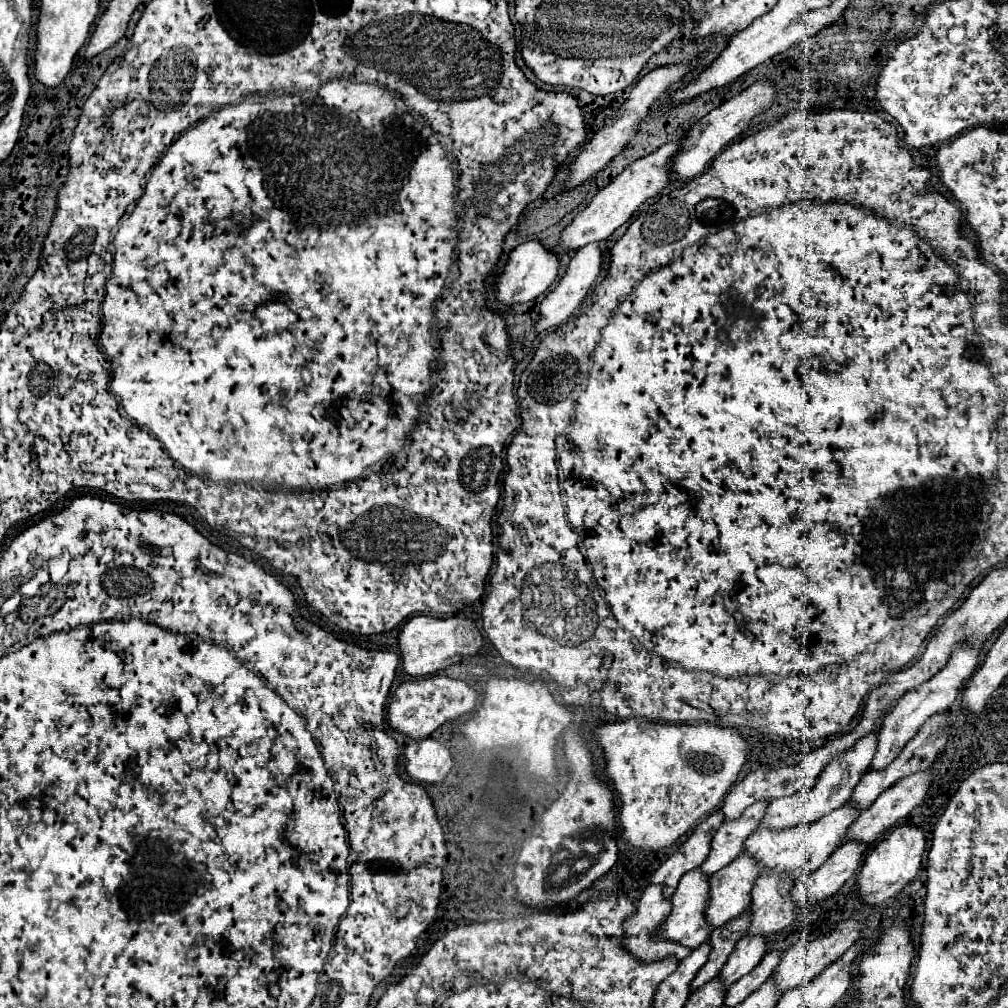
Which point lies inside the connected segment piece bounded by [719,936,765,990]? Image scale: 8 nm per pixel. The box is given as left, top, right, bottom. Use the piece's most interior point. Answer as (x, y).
(749, 950)

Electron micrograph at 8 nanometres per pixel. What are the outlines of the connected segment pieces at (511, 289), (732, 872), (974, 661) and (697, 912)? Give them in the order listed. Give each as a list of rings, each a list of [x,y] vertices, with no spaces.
[[[527,240],[523,244],[519,244],[515,250],[511,250],[509,260],[503,268],[503,272],[493,280],[493,288],[495,288],[495,298],[503,304],[503,306],[511,306],[511,304],[525,304],[529,300],[535,300],[537,296],[541,296],[549,284],[557,278],[559,272],[559,260],[557,254],[549,252],[541,242],[537,240]]]
[[[737,856],[727,868],[721,868],[709,880],[709,900],[705,920],[711,930],[731,922],[751,904],[751,886],[755,884],[755,864],[747,856]]]
[[[967,644],[955,648],[955,652],[951,654],[951,660],[947,662],[947,668],[943,668],[943,672],[937,672],[931,680],[927,680],[927,684],[921,684],[919,688],[913,688],[911,692],[907,692],[907,696],[903,696],[903,700],[899,700],[899,704],[891,710],[883,728],[877,734],[877,752],[875,752],[867,770],[883,770],[885,766],[889,766],[899,756],[899,752],[905,748],[905,744],[919,732],[919,728],[933,714],[949,710],[949,706],[953,704],[953,700],[959,694],[959,688],[963,688],[963,684],[973,676],[975,668],[979,664],[981,650],[983,648],[971,648]]]
[[[691,870],[681,878],[671,898],[671,912],[657,930],[659,940],[673,940],[695,950],[709,938],[707,924],[703,924],[707,880],[699,870]]]

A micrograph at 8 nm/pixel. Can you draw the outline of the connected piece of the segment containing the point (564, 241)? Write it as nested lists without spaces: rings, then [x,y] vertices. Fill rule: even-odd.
[[[667,142],[663,144],[659,150],[647,154],[645,158],[635,160],[633,164],[629,164],[617,178],[613,178],[603,190],[599,190],[593,200],[573,218],[573,222],[569,226],[565,226],[561,230],[559,236],[559,246],[567,252],[571,250],[579,250],[591,242],[601,242],[607,240],[619,226],[623,226],[647,200],[659,196],[669,180],[667,174],[667,166],[665,162],[669,160],[669,156],[673,152],[677,152],[679,142]]]

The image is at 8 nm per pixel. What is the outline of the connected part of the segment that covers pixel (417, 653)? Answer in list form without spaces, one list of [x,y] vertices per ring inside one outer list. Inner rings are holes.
[[[413,616],[409,618],[397,636],[397,646],[401,650],[401,666],[409,676],[429,676],[445,670],[449,664],[459,662],[465,656],[473,656],[483,646],[483,636],[475,622],[469,618],[433,618],[433,616]]]

